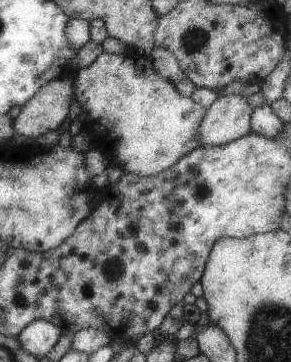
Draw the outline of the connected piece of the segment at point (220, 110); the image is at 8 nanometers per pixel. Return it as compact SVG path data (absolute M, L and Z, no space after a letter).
M241 95L217 96L208 106L200 127L197 128L199 147L227 144L249 134L252 109L247 98Z

